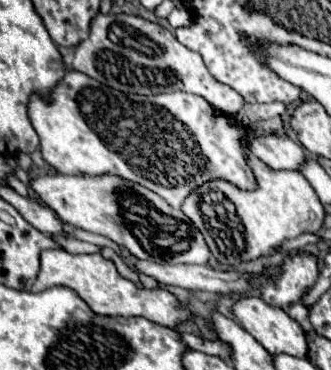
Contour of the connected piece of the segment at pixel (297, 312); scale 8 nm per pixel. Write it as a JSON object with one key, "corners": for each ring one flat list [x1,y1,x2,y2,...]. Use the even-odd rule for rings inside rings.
{"corners":[[294,303,288,307,286,311,294,321,298,321,300,325,306,325,306,319,308,319,308,309,302,305,302,303]]}

